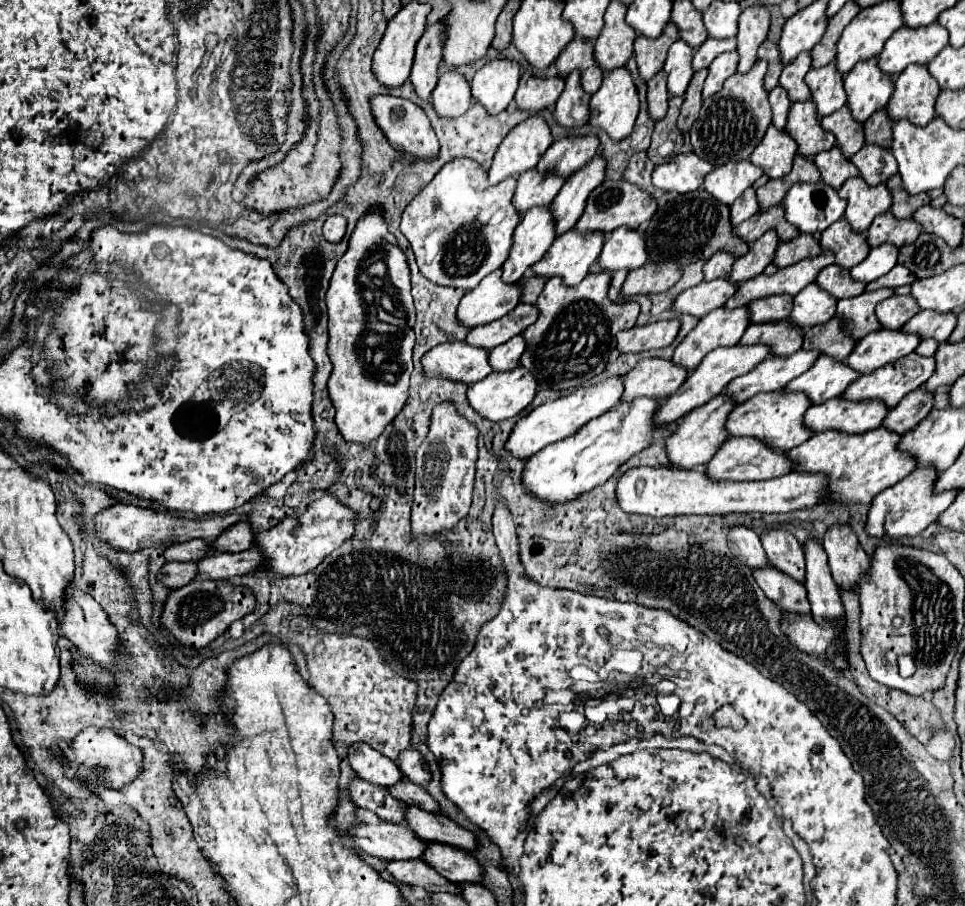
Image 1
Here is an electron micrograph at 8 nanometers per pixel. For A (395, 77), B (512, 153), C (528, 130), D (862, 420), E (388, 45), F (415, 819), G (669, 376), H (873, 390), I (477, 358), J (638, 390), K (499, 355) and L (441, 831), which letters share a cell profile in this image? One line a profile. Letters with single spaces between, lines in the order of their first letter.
A E
B C
D
F L
G J
H
I
K

